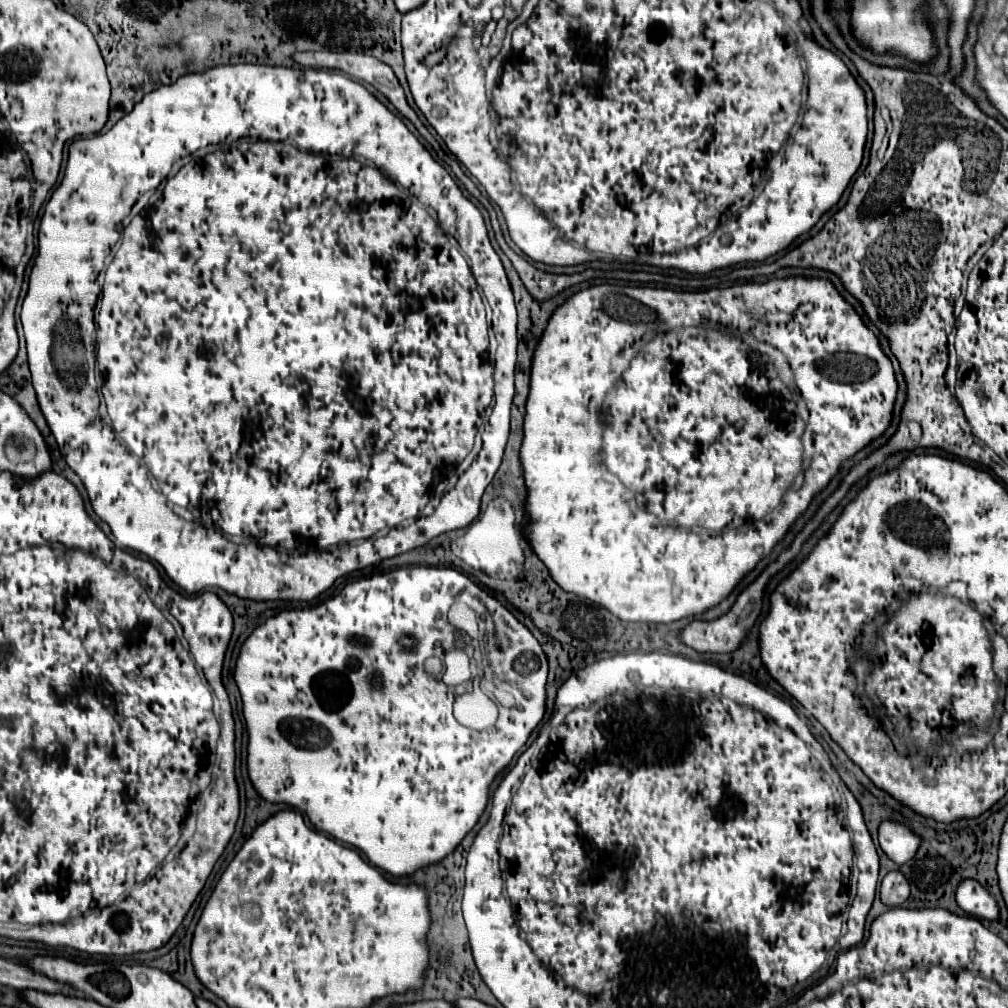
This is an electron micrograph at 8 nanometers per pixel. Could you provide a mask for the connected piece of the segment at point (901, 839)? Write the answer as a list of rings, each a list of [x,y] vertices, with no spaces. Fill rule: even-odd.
[[[882,822],[880,830],[878,830],[878,840],[880,840],[882,850],[896,864],[908,862],[920,846],[920,838],[914,832],[910,832],[908,828],[904,828],[902,824],[896,824],[896,822]]]

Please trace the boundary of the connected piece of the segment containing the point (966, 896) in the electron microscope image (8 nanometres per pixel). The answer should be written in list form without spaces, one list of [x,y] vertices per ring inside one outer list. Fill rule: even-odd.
[[[962,880],[962,884],[956,890],[956,902],[968,916],[998,920],[996,900],[976,880]]]

